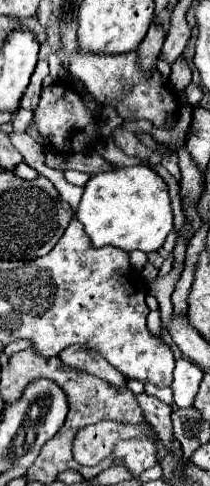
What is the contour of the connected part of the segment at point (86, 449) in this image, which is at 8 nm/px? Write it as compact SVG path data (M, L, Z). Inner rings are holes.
M101 421L95 425L89 425L80 429L73 439L73 459L83 465L97 465L103 457L111 455L113 445L121 439L133 439L139 435L151 435L155 433L149 429L149 425L119 425L115 421Z

